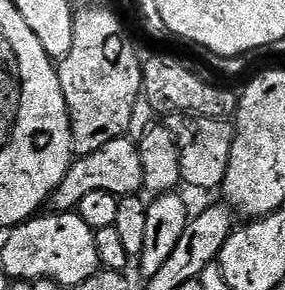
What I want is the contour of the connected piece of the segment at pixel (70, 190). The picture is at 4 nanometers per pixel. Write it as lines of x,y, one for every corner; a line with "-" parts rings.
120,136
107,142
107,146
99,146
99,150
74,159
63,182
59,182
52,194
51,208
53,212
72,212
79,206
79,202
83,202
86,194
91,194
95,190
107,190
107,194
115,194
120,198
138,195
144,186
140,147
134,141
132,144
129,138

